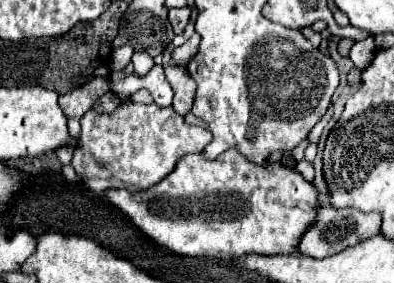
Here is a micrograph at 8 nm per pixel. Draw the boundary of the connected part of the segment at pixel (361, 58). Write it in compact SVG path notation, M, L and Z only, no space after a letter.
M367 37L367 39L363 39L363 41L357 41L355 45L353 45L353 49L351 49L351 61L355 63L355 67L357 69L365 69L367 67L367 63L371 63L371 59L373 59L373 55L375 55L375 41L373 41L373 37Z

